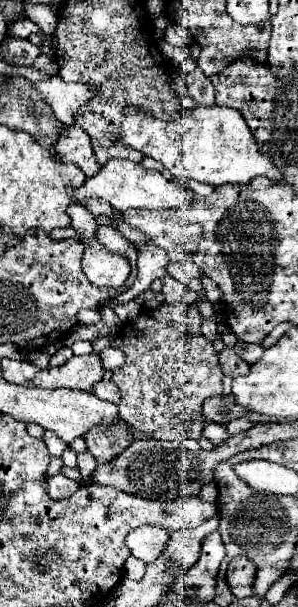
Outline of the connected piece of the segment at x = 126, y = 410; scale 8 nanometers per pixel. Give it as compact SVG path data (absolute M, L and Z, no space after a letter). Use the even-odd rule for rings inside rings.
M160 303L156 309L142 309L132 325L124 325L118 335L110 339L110 347L120 349L126 355L126 363L114 369L114 383L122 391L120 417L126 419L136 431L150 431L154 439L190 439L194 431L202 427L202 403L222 393L222 367L218 363L218 351L200 333L202 315L196 305Z

